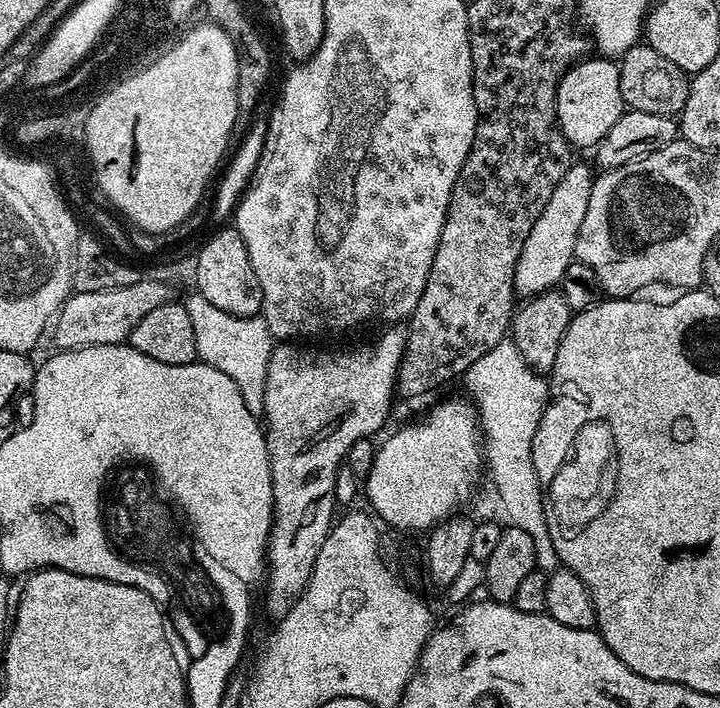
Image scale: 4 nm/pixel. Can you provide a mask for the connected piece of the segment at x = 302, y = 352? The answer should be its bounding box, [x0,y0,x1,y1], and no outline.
[262,326,406,618]

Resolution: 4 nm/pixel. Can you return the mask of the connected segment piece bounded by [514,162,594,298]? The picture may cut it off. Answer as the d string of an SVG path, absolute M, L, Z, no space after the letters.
M573 162L566 174L562 174L562 182L554 186L554 194L550 194L550 202L546 202L542 214L538 214L538 222L534 222L516 263L514 287L517 297L531 298L555 289L576 260L576 243L582 221L586 218L586 206L590 206L594 179L593 169L589 168L580 162Z

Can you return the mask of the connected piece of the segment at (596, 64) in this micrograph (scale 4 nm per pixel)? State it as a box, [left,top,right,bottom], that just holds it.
[556,58,626,149]

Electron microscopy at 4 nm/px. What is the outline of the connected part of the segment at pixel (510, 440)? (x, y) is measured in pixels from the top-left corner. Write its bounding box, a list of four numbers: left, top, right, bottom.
[467,342,560,572]

